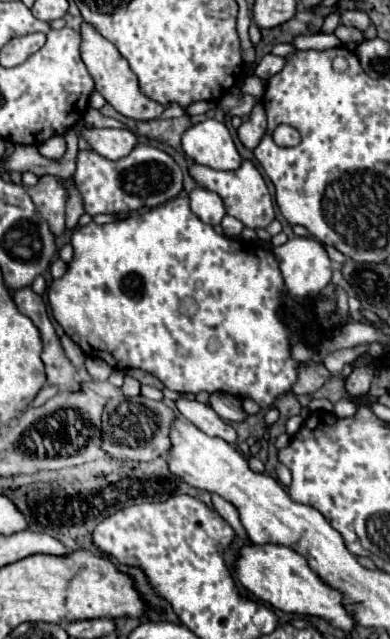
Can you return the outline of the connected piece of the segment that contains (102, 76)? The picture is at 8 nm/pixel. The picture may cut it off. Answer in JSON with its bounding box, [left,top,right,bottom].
[80,21,169,121]

